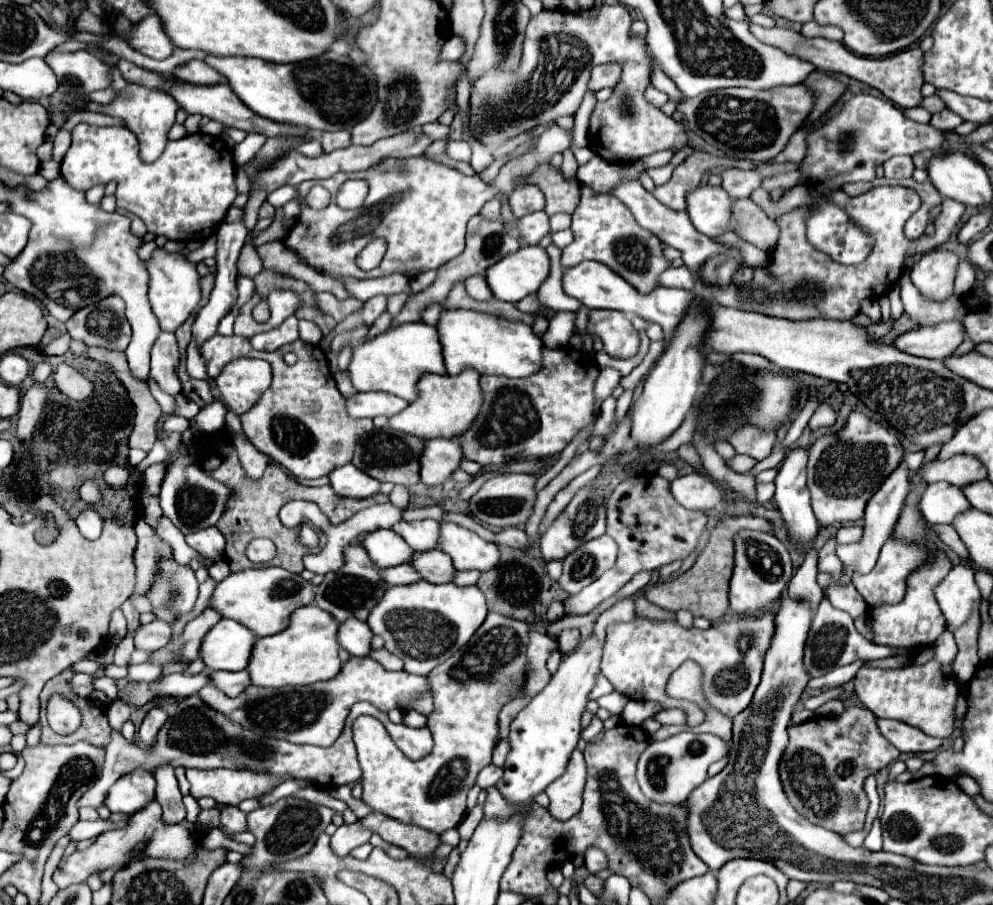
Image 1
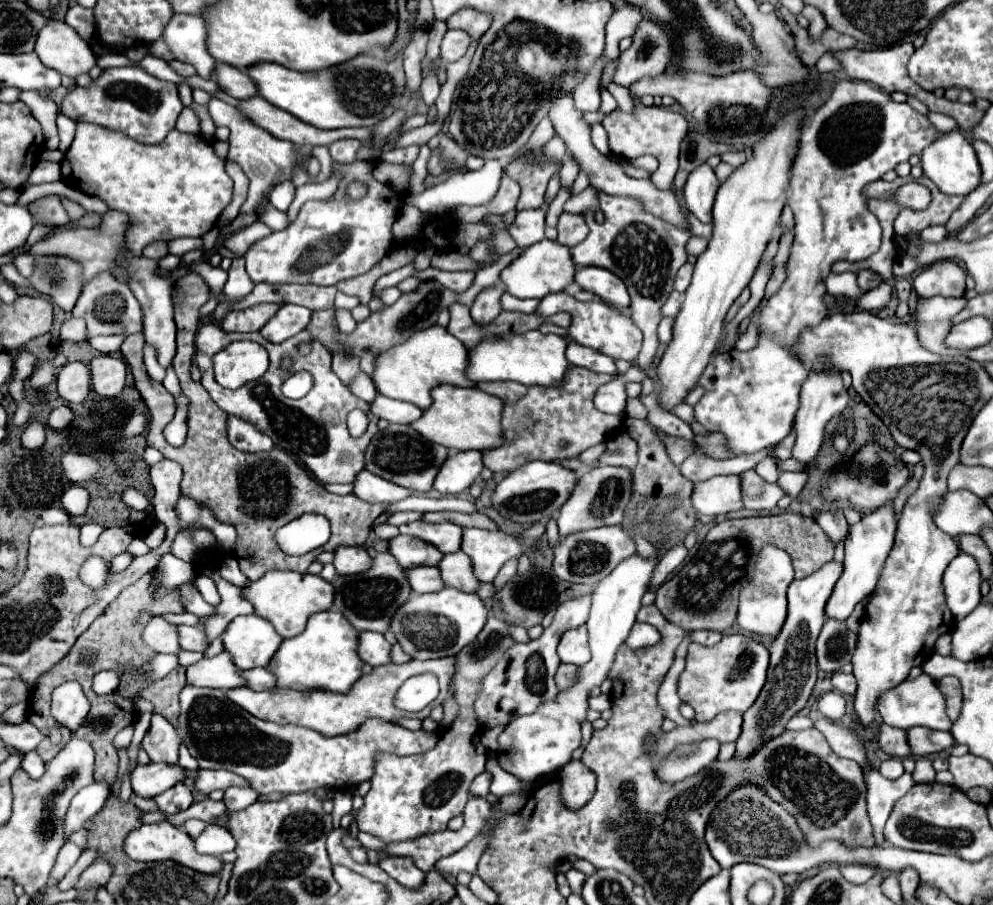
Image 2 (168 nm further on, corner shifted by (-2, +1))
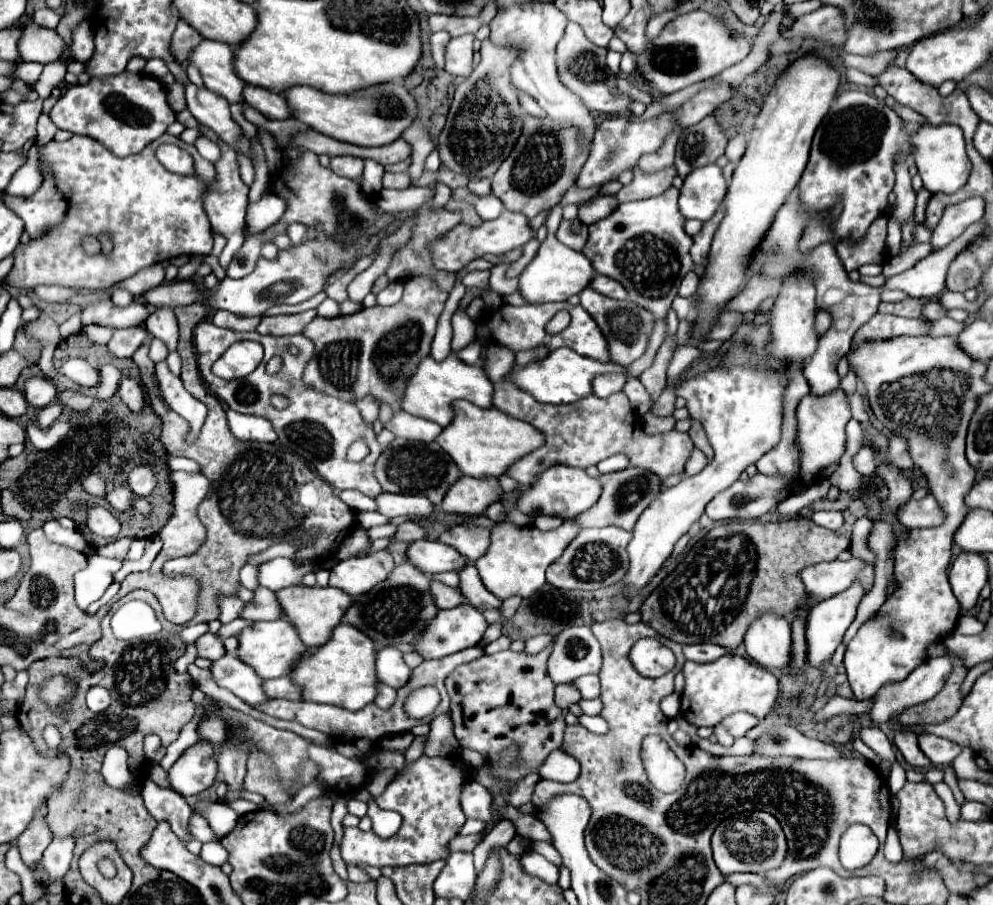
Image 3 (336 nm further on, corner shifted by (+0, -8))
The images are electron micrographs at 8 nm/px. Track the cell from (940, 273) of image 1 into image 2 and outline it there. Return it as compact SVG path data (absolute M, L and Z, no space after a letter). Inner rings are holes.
M938 261L914 277L914 291L920 297L962 297L966 273L956 261Z

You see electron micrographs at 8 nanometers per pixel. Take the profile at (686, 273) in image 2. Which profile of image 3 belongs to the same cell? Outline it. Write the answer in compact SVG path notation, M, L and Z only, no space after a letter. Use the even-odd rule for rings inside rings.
M688 272L686 278L680 284L680 296L692 296L692 294L696 294L698 282L700 282L700 276L696 272Z

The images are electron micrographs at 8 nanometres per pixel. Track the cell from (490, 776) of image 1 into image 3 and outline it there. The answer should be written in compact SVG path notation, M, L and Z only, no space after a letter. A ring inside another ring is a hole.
M470 780L464 784L462 794L460 794L460 808L466 814L466 818L478 818L484 822L490 822L492 814L490 814L490 794L488 790Z

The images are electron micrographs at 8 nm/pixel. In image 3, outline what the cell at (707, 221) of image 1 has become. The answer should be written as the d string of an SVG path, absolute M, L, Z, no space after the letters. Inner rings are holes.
M706 164L694 168L694 172L686 176L680 188L678 208L684 218L696 218L706 222L720 208L724 196L726 180L722 176L722 168L718 164Z

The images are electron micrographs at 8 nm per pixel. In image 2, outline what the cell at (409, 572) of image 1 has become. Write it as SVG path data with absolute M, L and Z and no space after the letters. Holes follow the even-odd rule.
M414 567L406 571L406 577L416 593L434 593L444 587L438 567Z

